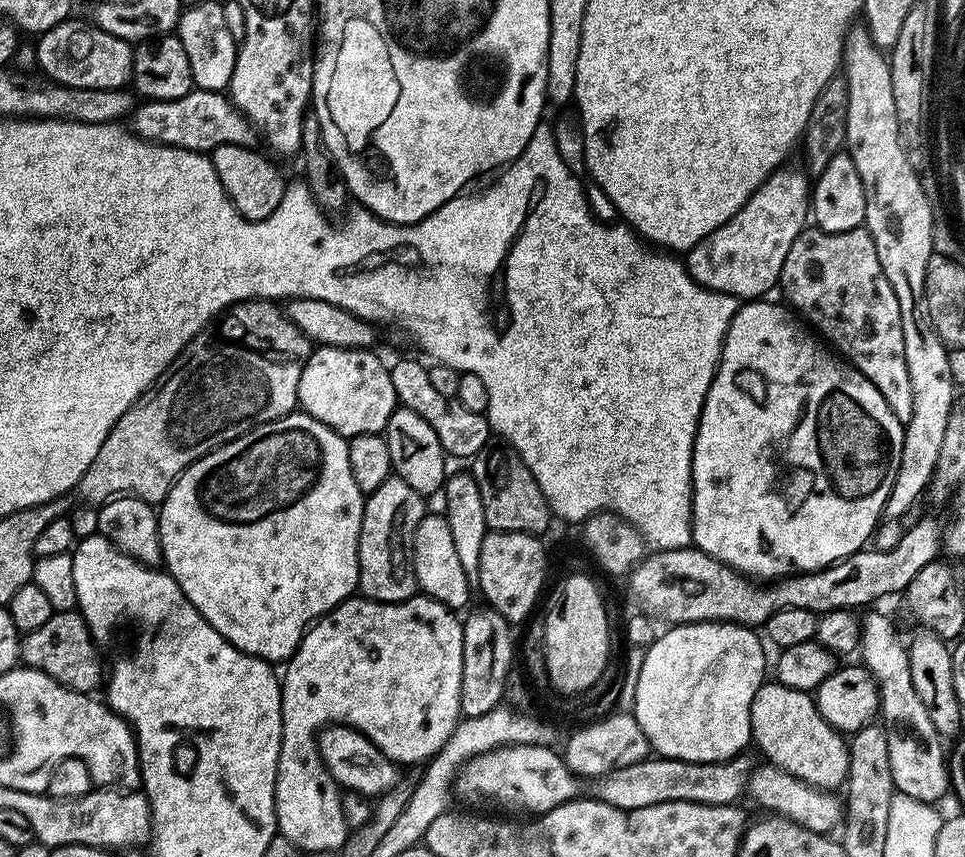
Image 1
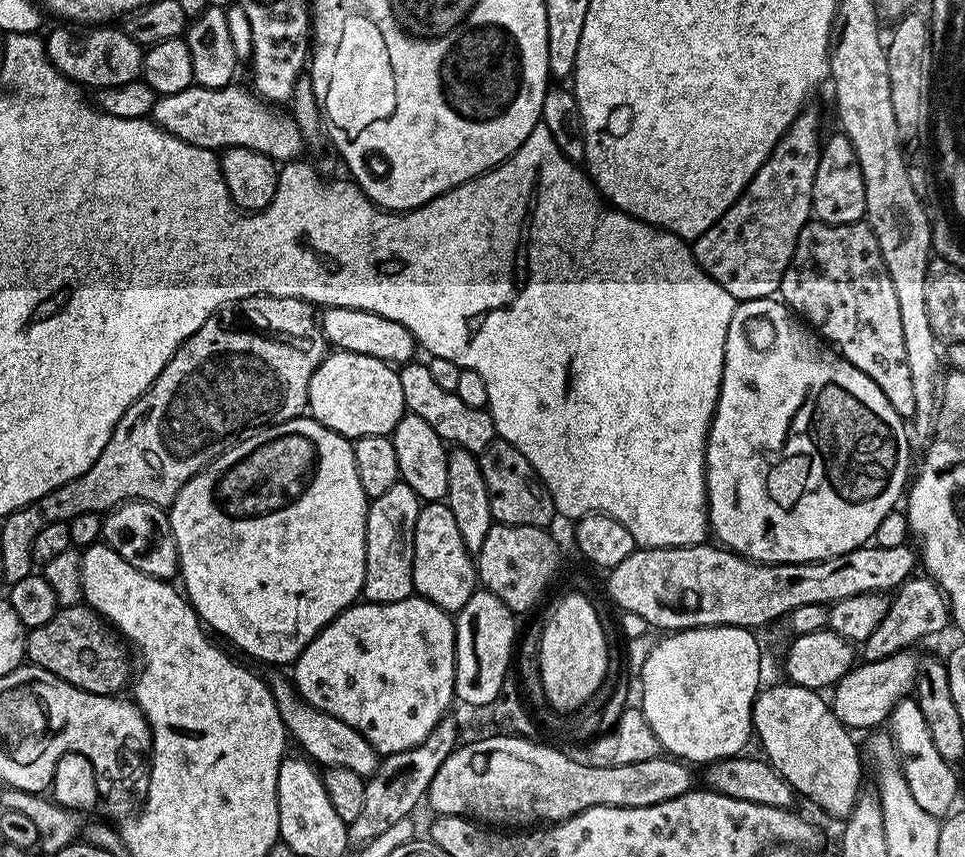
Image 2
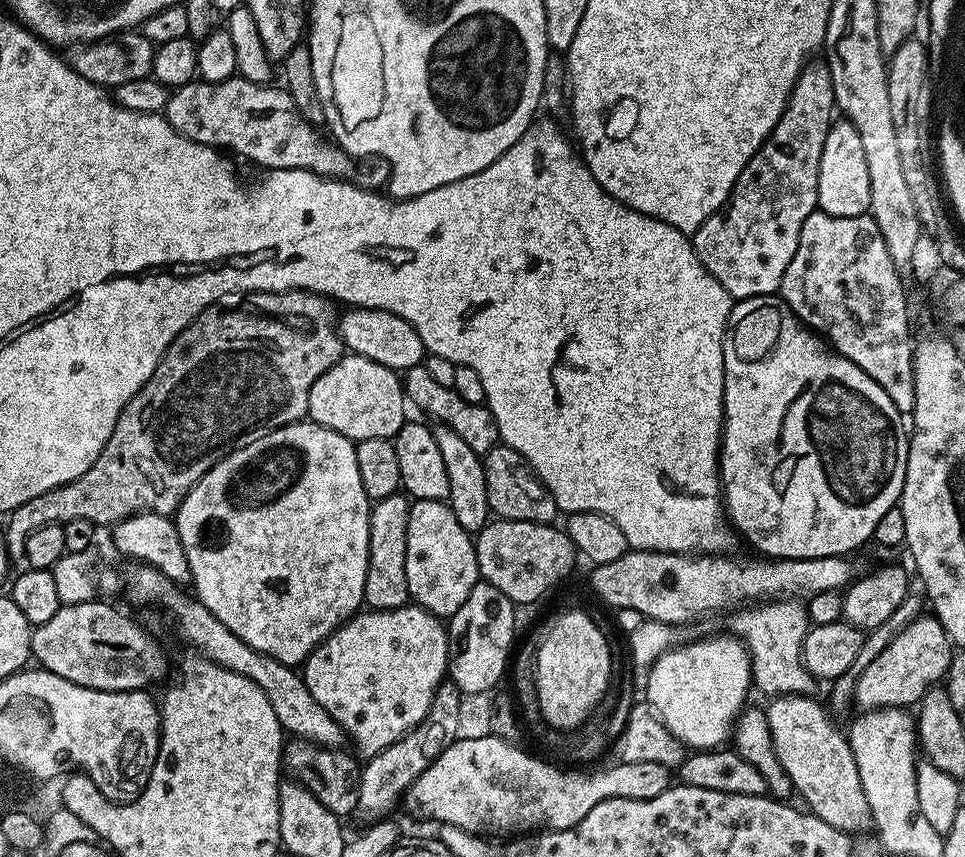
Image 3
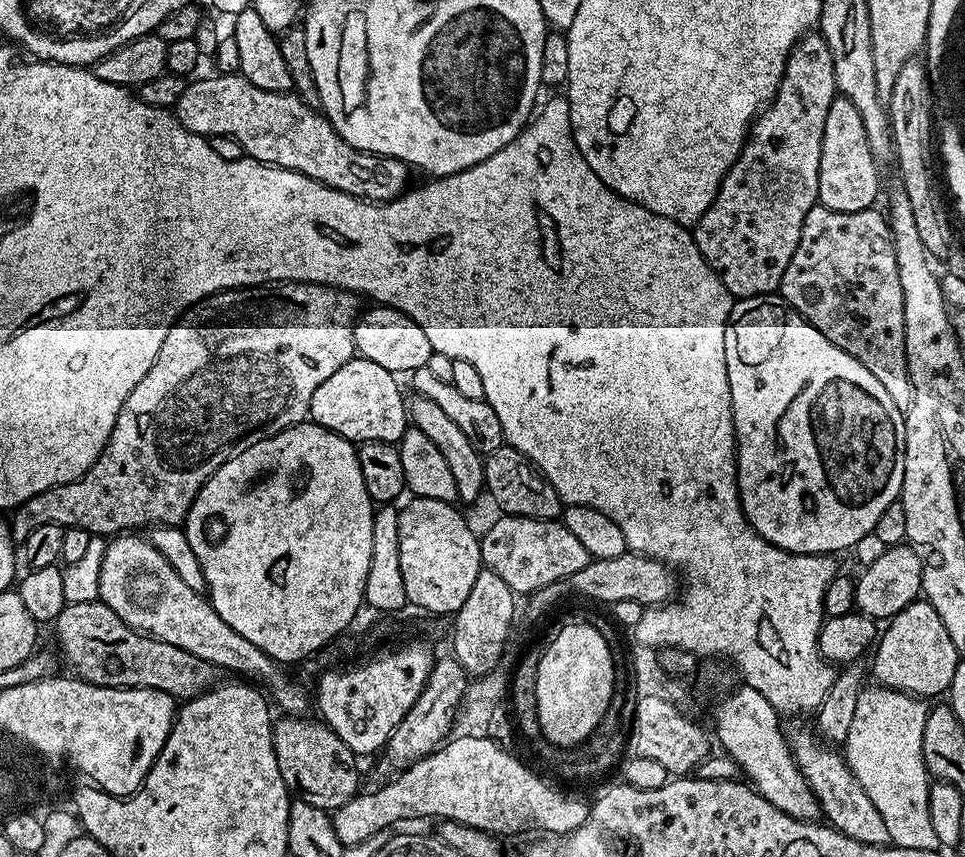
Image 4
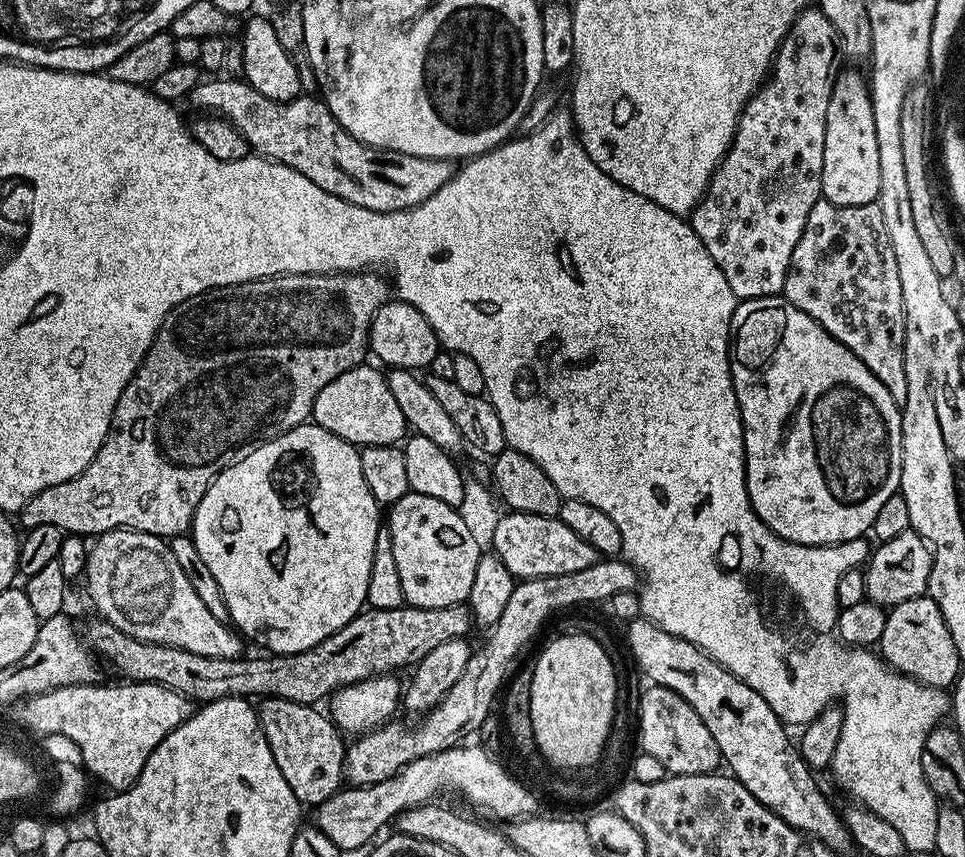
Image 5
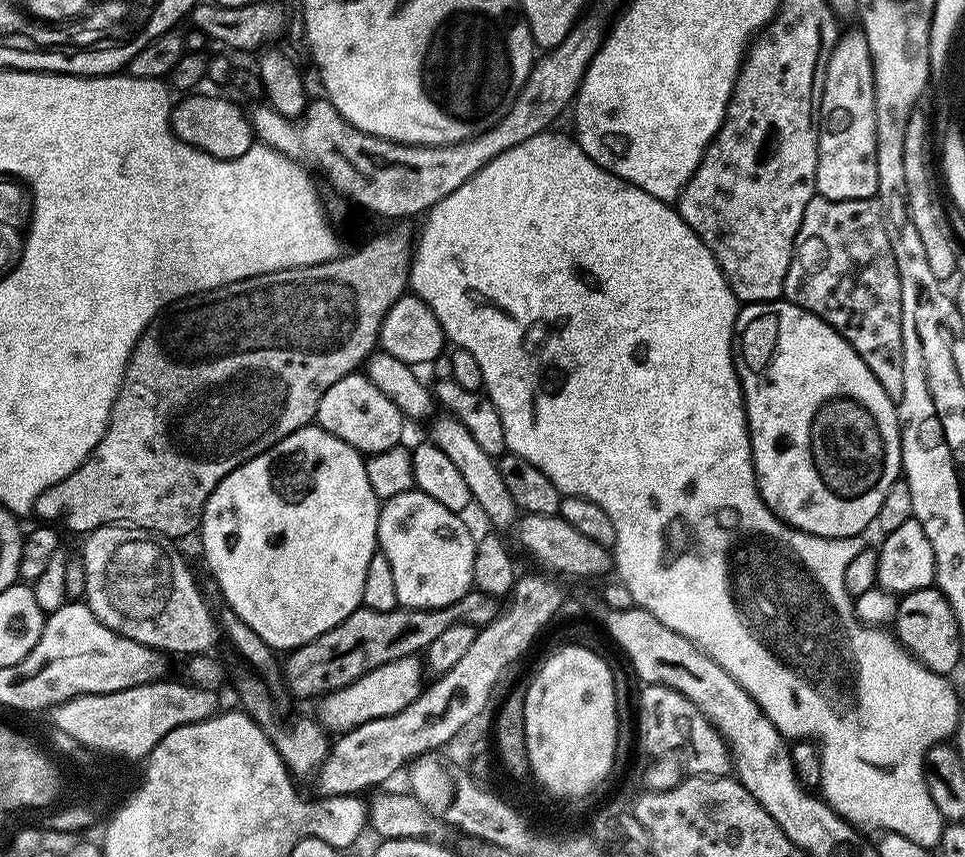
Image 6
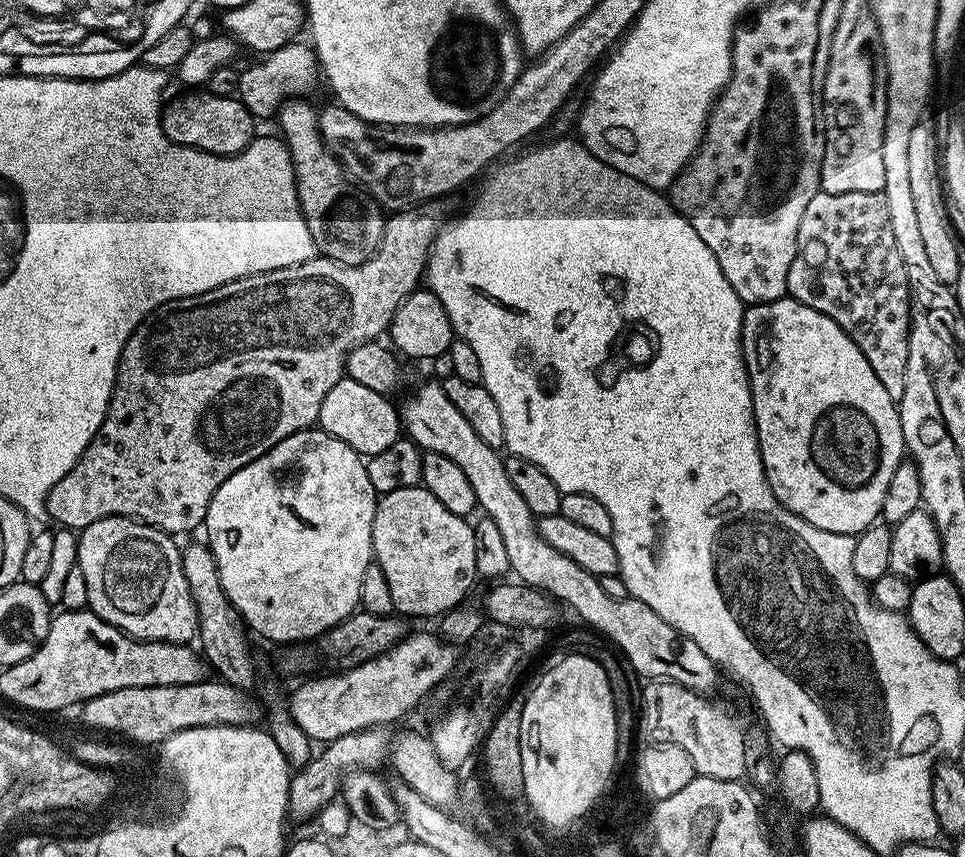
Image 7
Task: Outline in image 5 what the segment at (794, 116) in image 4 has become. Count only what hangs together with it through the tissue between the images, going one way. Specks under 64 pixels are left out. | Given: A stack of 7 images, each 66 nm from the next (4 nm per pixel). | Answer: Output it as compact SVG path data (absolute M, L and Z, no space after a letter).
M813 6L804 9L792 23L792 28L780 43L780 48L772 57L772 67L756 93L748 100L748 105L740 111L740 118L736 121L736 136L732 139L732 145L728 147L728 153L722 157L716 167L716 173L712 181L704 191L704 196L696 203L696 208L690 213L690 223L694 234L706 246L710 258L718 262L718 270L726 274L726 282L730 282L730 290L740 300L753 300L763 296L778 296L783 293L784 283L788 267L794 254L794 246L798 246L798 238L802 238L802 230L806 226L806 218L810 218L810 210L816 201L821 199L820 183L822 182L822 162L824 161L824 147L826 146L826 106L830 106L830 94L834 73L837 71L836 56L838 57L838 41L834 26L830 26L830 18L820 12L819 7Z

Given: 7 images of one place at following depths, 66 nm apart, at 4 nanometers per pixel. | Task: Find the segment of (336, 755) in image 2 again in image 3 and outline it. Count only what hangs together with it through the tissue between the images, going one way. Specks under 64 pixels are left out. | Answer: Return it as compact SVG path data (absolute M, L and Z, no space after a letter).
M149 564L132 566L125 576L122 576L122 588L128 591L128 596L136 604L161 604L172 615L176 628L193 644L195 651L206 660L212 660L226 670L234 670L234 674L242 674L242 678L250 678L266 694L270 706L274 706L274 714L278 718L280 727L289 737L309 740L321 748L340 748L346 733L342 725L332 717L332 713L325 710L310 694L303 675L293 665L283 664L269 656L263 656L254 650L238 634L234 634L210 610L206 610L203 602L195 595L186 593L177 585L171 584L161 572L154 570Z

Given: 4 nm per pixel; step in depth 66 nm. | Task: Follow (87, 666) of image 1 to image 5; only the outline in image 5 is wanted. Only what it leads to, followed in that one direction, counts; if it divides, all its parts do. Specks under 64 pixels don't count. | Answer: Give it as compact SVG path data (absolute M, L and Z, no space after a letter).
M467 603L441 608L374 608L361 611L359 616L346 622L346 626L318 642L318 646L289 656L273 655L268 658L272 660L244 660L243 655L210 658L206 654L194 654L174 646L147 644L145 640L126 635L103 618L96 618L89 626L86 643L101 661L109 660L124 675L121 677L125 681L161 684L200 706L227 696L280 696L290 702L316 706L323 696L324 699L331 697L340 688L372 676L395 673L395 668L404 668L407 664L419 664L426 654L430 654L430 650L434 650L434 646L467 637L472 626L473 613Z

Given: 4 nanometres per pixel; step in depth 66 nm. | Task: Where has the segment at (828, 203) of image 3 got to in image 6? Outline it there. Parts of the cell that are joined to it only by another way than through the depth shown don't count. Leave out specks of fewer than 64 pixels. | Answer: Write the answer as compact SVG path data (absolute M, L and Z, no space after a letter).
M863 31L839 37L826 66L820 103L822 127L818 146L816 190L831 200L873 198L878 192L876 165L876 86L868 38Z

